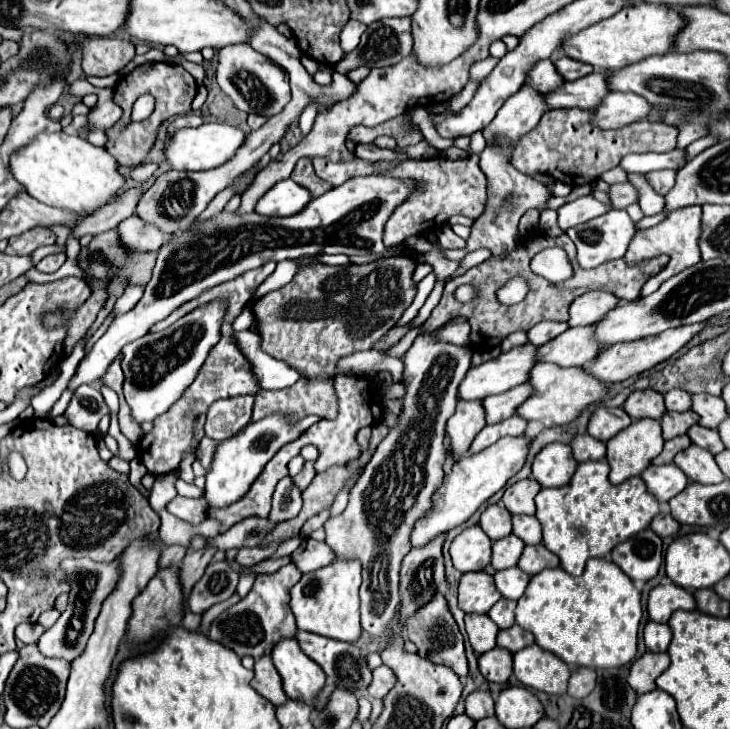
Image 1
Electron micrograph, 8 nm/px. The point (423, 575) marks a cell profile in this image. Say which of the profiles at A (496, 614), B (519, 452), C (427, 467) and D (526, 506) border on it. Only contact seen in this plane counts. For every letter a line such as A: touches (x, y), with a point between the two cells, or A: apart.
A: apart
B: touches (429, 540)
C: touches (399, 577)
D: apart

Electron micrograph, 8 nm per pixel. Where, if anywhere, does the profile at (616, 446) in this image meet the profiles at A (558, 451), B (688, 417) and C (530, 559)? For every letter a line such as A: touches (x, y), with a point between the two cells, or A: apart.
A: apart
B: touches (661, 430)
C: apart

